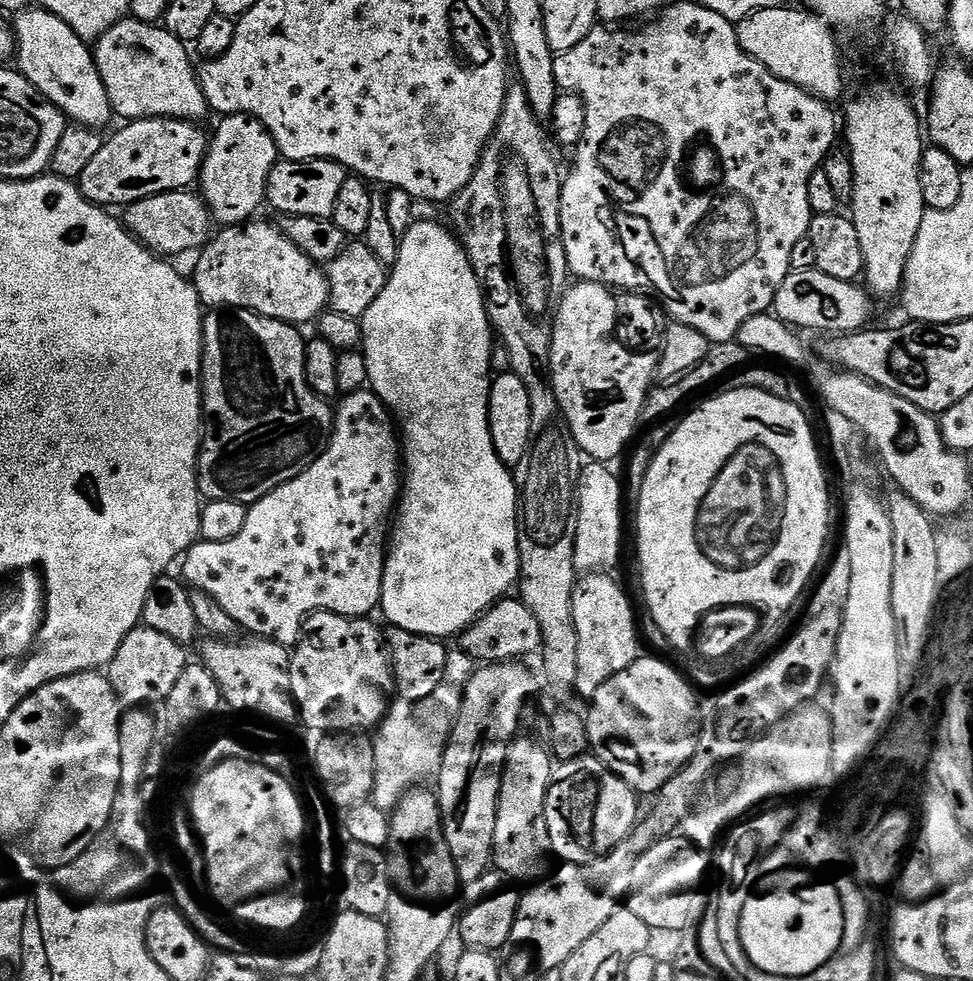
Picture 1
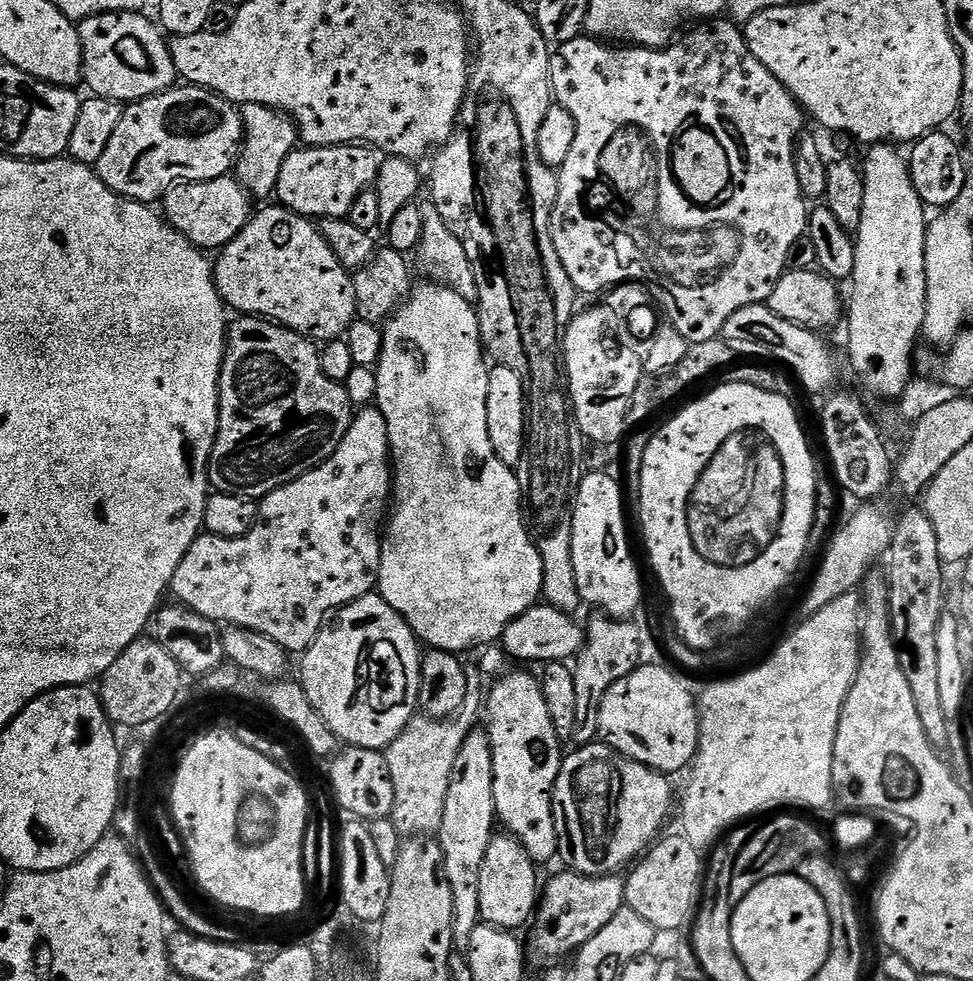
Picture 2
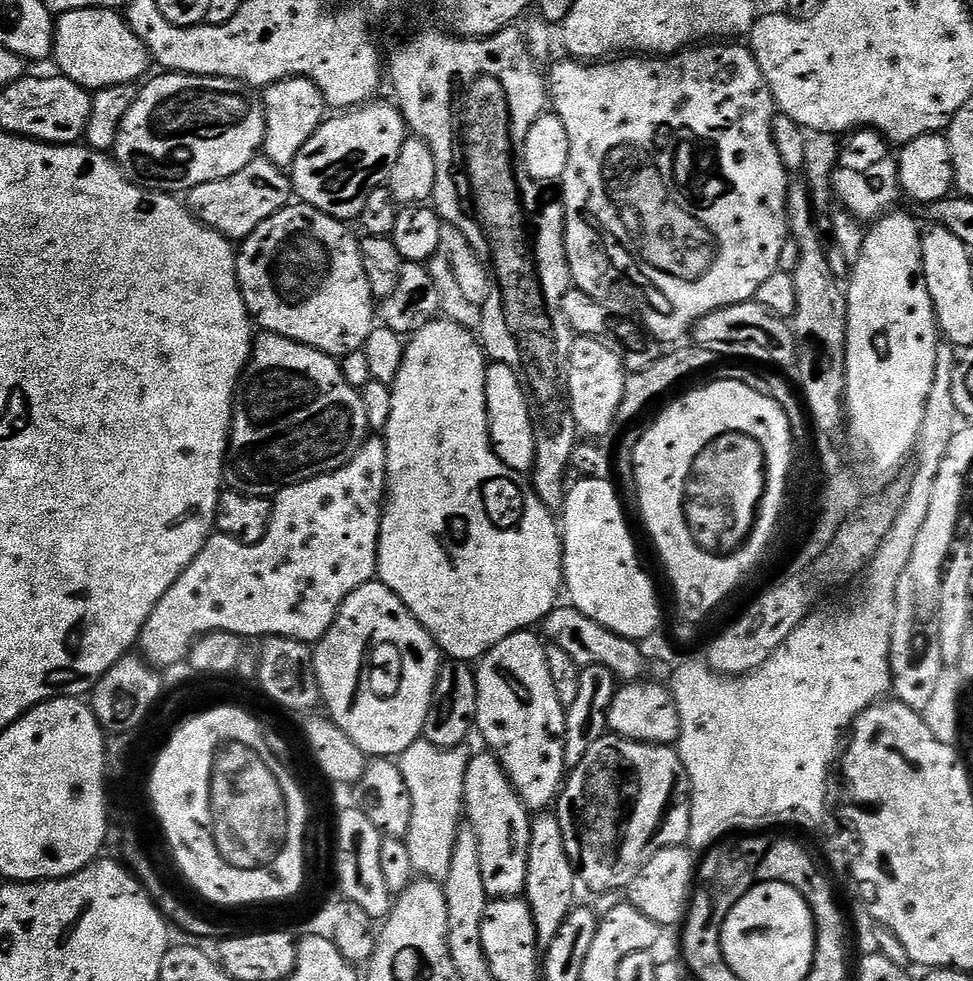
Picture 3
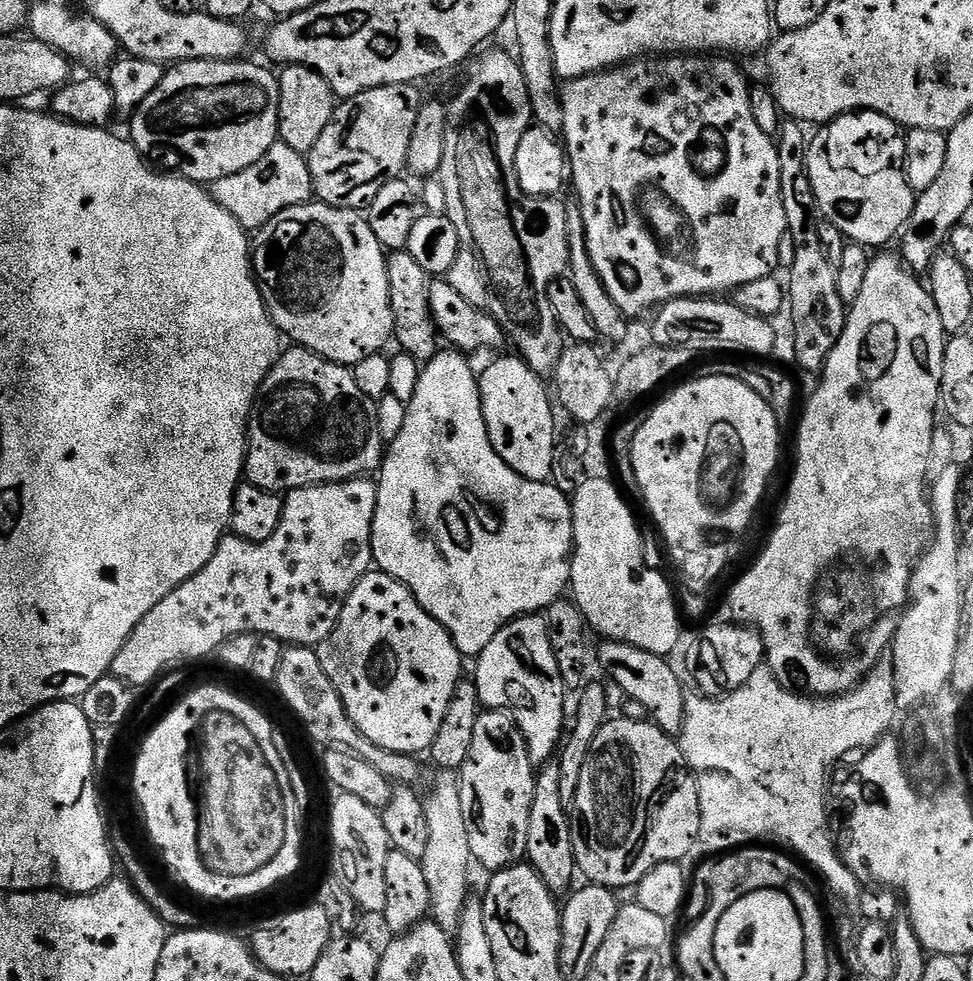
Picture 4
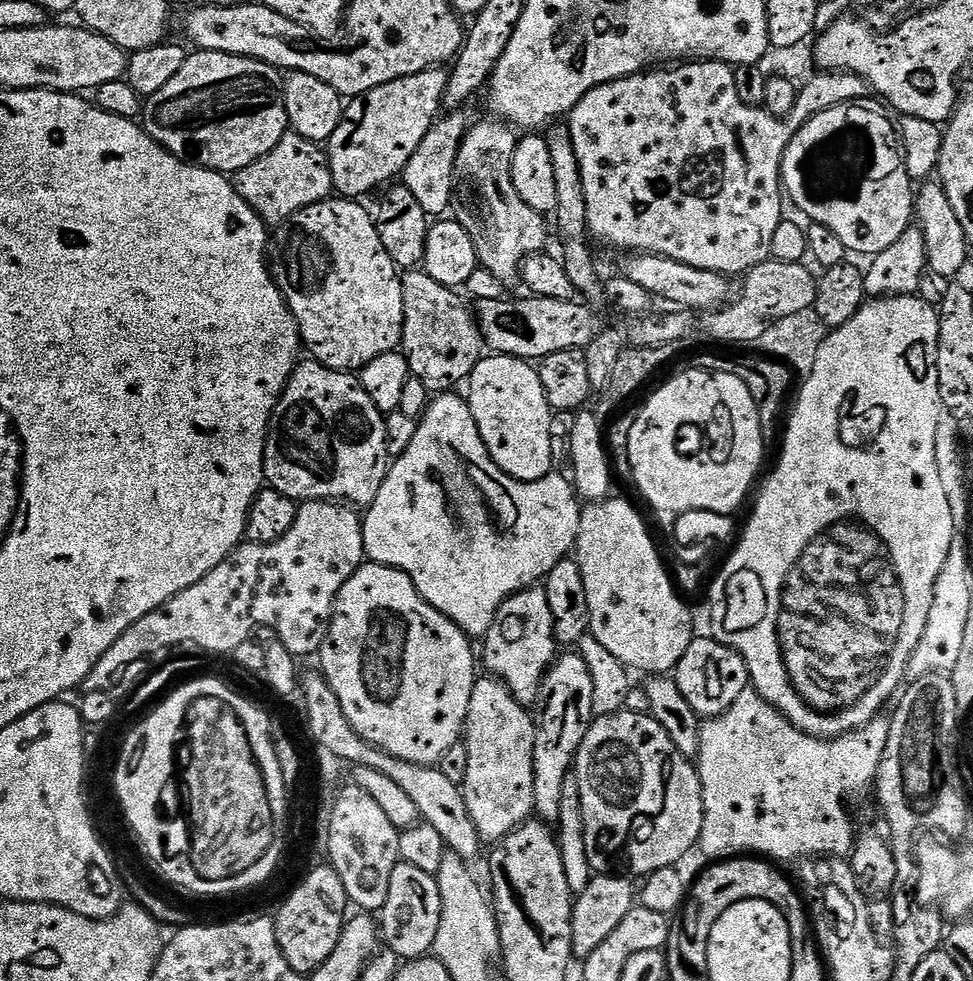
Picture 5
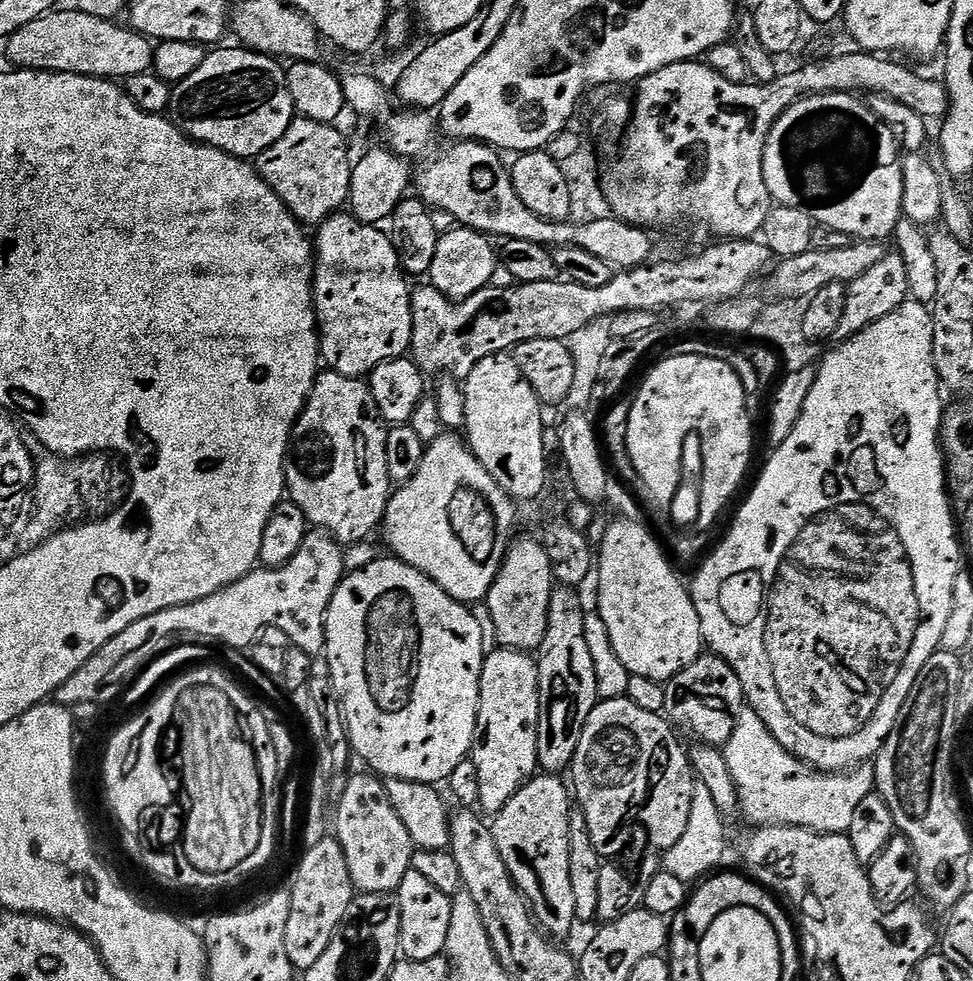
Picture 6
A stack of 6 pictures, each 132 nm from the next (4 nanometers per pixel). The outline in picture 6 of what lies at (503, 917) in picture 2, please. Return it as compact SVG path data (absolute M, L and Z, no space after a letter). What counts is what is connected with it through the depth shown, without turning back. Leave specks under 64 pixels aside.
M497 647L496 652L489 651L484 658L482 666L482 678L480 679L480 705L478 706L478 722L474 730L474 742L472 743L472 751L470 759L474 762L474 766L478 766L478 798L480 799L478 808L481 813L495 814L502 810L502 806L506 806L506 802L510 802L510 798L514 798L514 794L518 794L518 790L522 785L527 784L533 776L538 772L538 722L540 721L540 665L527 652L519 652L513 648Z

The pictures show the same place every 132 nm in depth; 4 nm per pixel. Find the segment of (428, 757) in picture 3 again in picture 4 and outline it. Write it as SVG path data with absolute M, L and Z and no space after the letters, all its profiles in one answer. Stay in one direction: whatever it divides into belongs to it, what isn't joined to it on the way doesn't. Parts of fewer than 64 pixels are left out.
M440 770L435 773L436 781L432 784L428 796L423 797L424 813L426 814L426 854L420 859L422 874L426 874L426 886L430 886L431 919L443 932L455 933L462 910L466 906L470 895L468 889L468 871L474 868L474 861L470 854L470 838L466 835L466 817L462 814L462 798L460 797L460 782L457 773L452 770Z

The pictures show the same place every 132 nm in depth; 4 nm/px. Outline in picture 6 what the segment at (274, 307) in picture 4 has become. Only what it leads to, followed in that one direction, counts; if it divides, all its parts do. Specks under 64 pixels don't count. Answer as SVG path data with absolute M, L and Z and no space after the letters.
M337 214L328 217L323 224L319 225L317 232L320 233L314 236L312 301L316 304L316 326L320 333L320 354L323 363L331 371L342 374L343 376L367 377L368 373L374 371L382 362L397 360L399 356L405 355L412 347L412 294L410 291L410 280L404 269L400 266L400 259L392 245L391 235L387 231L379 232L380 230L377 225L365 224L364 221L356 219L351 214Z

